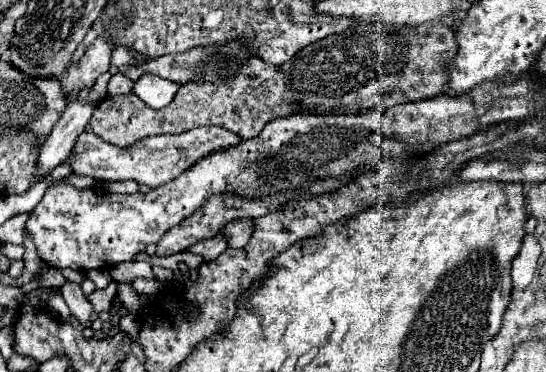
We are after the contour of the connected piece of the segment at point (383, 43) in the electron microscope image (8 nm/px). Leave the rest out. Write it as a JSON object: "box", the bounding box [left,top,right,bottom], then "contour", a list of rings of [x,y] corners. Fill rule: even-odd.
{"box":[90,21,458,147],"contour":[[[440,21],[422,23],[418,27],[360,23],[352,29],[346,29],[344,33],[328,35],[320,41],[306,45],[290,61],[282,65],[270,65],[266,61],[260,61],[258,57],[252,57],[240,65],[232,81],[226,81],[220,85],[208,83],[208,81],[200,81],[200,83],[192,81],[188,85],[182,85],[174,101],[162,109],[146,107],[134,93],[106,97],[94,109],[90,127],[94,135],[118,147],[130,147],[136,141],[146,139],[150,135],[186,133],[202,125],[218,125],[228,131],[240,133],[240,137],[244,139],[250,139],[250,137],[256,137],[262,131],[262,127],[270,123],[272,119],[288,115],[288,101],[296,101],[296,97],[300,97],[300,101],[308,101],[308,105],[376,105],[382,109],[394,107],[398,103],[436,97],[444,91],[444,85],[448,83],[448,73],[444,73],[446,63],[452,61],[458,51],[454,35],[456,31]]]}

